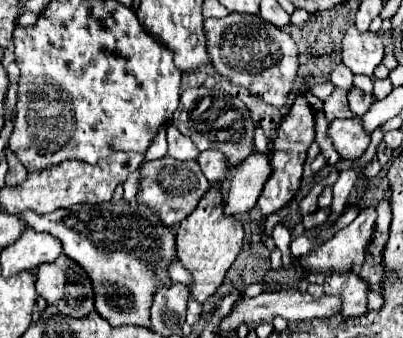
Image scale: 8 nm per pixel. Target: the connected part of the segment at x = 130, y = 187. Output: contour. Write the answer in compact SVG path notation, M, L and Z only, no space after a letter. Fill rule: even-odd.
M133 172L127 180L125 180L125 184L123 184L123 188L125 188L125 200L131 200L135 194L137 194L137 186L139 186L139 180L141 180L141 172Z

